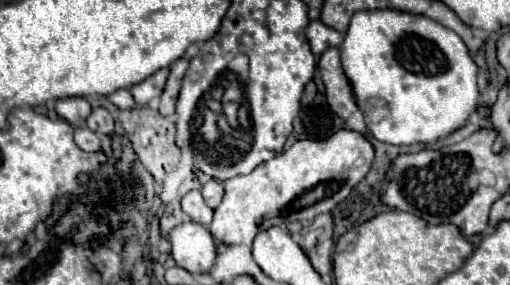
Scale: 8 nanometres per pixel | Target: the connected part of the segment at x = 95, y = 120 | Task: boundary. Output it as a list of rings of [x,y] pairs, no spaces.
[[[93,108],[87,118],[87,126],[99,134],[111,134],[113,132],[113,118],[105,108]]]

